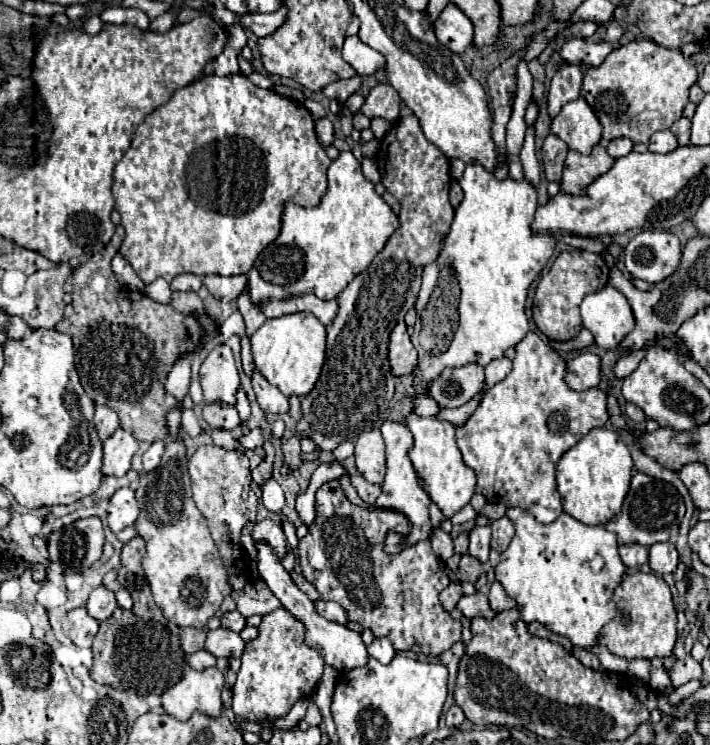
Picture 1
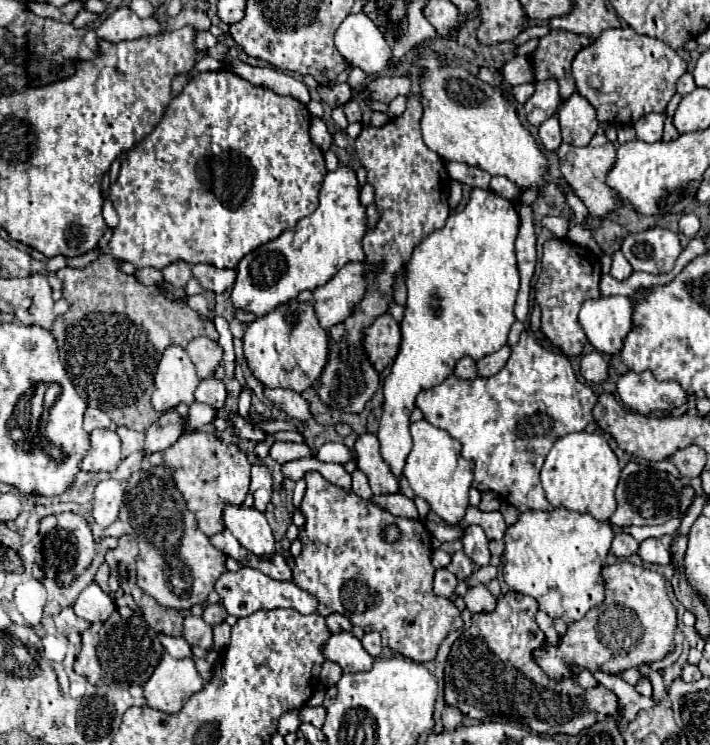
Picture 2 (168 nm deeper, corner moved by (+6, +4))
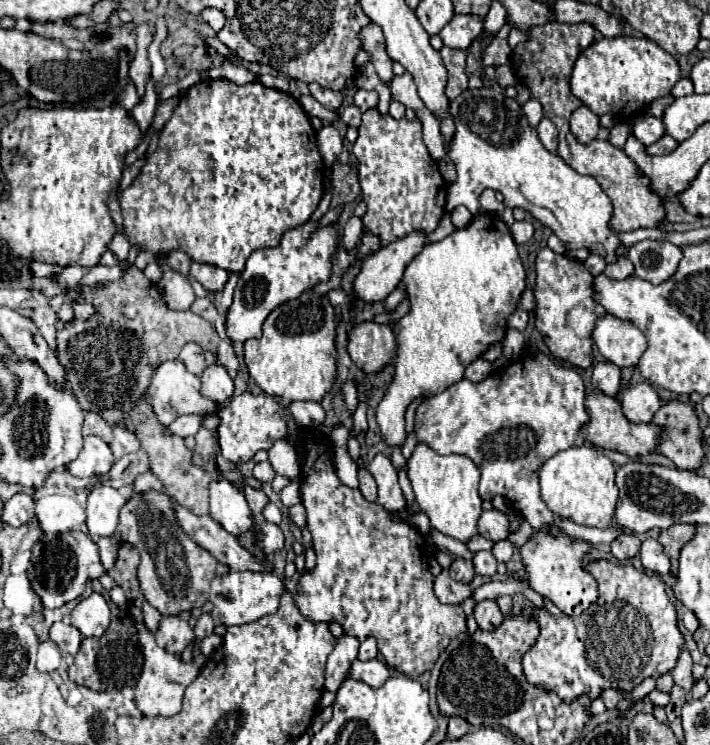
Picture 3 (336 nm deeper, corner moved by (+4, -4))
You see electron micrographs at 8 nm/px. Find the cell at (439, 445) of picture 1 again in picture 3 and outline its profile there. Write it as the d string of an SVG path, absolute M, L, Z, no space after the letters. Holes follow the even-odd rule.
M418 442L412 456L406 460L406 468L416 502L420 510L430 518L432 528L460 542L468 542L468 538L476 534L476 522L482 512L482 500L478 496L478 466L472 460L468 460L468 456L440 456L428 444Z

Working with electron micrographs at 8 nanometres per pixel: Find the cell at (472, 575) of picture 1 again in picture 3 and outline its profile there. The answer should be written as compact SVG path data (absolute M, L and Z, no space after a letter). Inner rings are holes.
M456 558L450 566L450 576L458 582L464 582L464 584L470 584L472 578L476 576L474 572L474 564L472 560L464 560L464 558Z

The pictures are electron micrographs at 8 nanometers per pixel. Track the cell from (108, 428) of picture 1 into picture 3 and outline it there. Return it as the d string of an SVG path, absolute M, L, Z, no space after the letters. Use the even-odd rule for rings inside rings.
M86 412L82 434L84 434L84 436L94 434L94 436L102 438L104 442L112 442L112 438L114 438L114 436L112 436L112 426L106 424L104 418L102 418L100 414L96 414L96 412Z

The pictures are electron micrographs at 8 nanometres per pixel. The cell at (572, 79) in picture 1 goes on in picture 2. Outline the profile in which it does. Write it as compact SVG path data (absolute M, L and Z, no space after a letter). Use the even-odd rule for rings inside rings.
M556 80L536 82L534 94L524 104L526 118L530 124L540 126L546 118L550 118L552 114L558 112L560 104L562 104L562 100L558 94L558 82Z

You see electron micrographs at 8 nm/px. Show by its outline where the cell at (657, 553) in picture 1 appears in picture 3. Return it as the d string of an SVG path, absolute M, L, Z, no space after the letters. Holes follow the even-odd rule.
M652 538L644 540L640 548L640 556L646 570L658 572L658 574L670 572L670 558L662 552L662 544L658 540L652 540Z

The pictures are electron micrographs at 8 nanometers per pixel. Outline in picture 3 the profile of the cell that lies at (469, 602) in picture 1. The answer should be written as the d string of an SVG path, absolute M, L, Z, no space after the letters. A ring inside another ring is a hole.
M482 600L476 604L474 608L474 618L478 622L478 626L482 630L492 630L492 628L498 628L504 620L498 604L494 600Z

